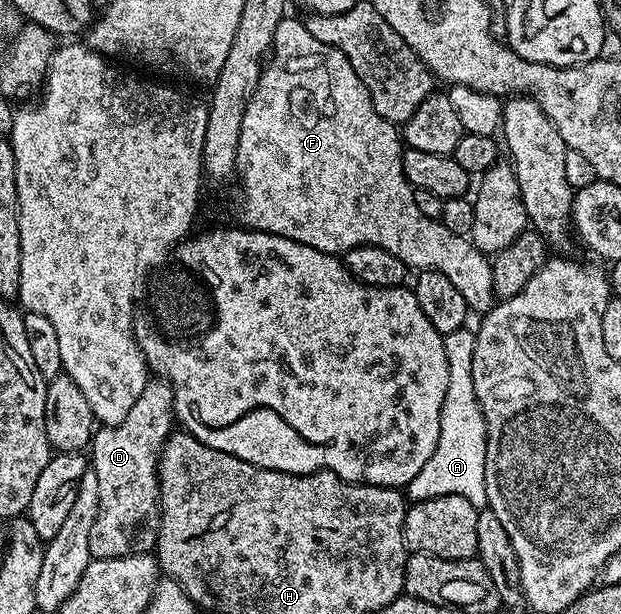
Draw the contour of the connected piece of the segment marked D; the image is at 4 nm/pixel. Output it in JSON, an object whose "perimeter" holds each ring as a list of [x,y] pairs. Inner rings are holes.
{"perimeter":[[[155,378],[121,422],[100,427],[92,435],[89,468],[97,474],[100,504],[89,537],[91,559],[121,558],[148,547],[153,522],[159,518],[159,455],[176,424],[173,390],[166,380]]]}

